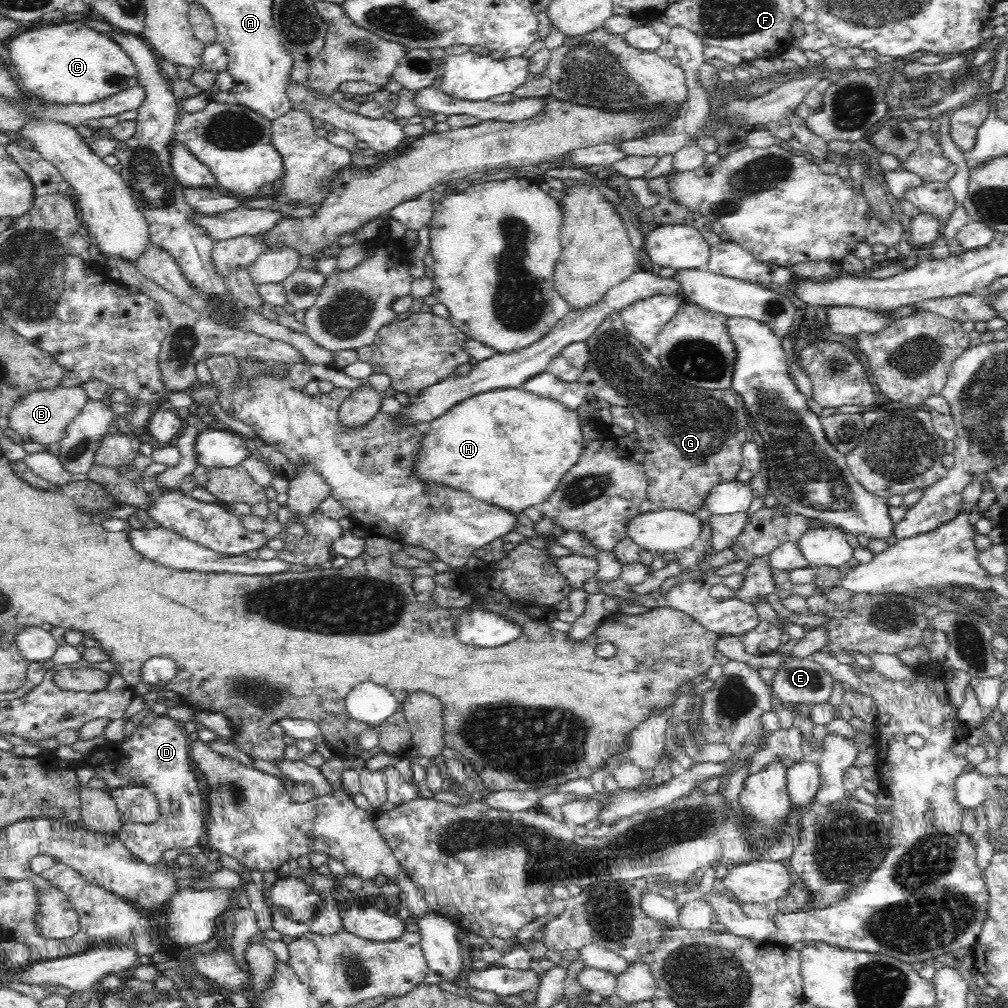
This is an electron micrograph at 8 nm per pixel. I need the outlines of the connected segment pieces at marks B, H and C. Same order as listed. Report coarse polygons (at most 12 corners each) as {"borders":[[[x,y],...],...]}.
{"borders":[[[79,386],[34,391],[8,415],[11,434],[45,449],[88,399]],[[523,387],[430,421],[426,487],[520,513],[583,448],[579,413]],[[81,21],[7,41],[35,101],[86,106],[137,86],[133,62]]]}

